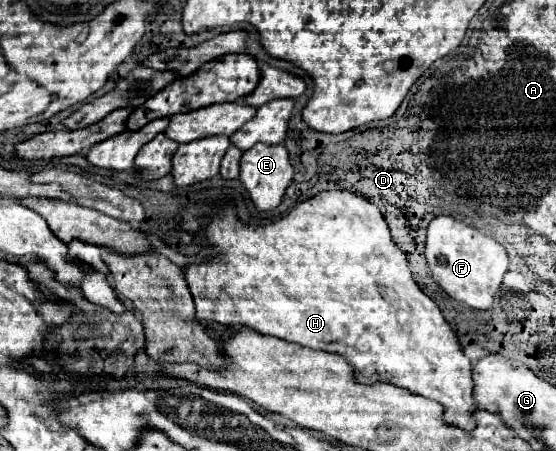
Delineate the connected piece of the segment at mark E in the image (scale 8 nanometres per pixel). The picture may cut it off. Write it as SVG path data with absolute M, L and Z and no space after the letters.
M263 143L253 145L241 157L241 175L239 175L239 179L247 187L249 197L251 197L251 201L255 203L255 207L259 211L275 209L281 203L281 197L283 197L289 181L293 179L293 167L289 163L287 149L283 145L263 145Z

